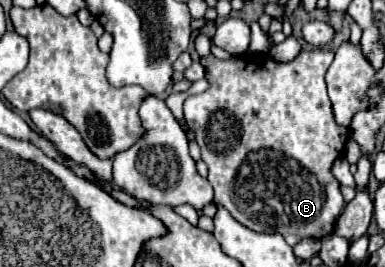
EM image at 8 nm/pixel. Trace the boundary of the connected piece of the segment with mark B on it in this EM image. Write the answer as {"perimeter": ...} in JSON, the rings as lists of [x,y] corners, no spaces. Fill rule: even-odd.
{"perimeter":[[[302,50],[292,62],[286,62],[286,64],[274,62],[268,54],[244,54],[244,56],[238,56],[236,60],[218,60],[218,58],[214,58],[210,54],[208,58],[200,60],[202,66],[206,68],[206,78],[210,82],[210,88],[206,92],[202,92],[202,94],[188,96],[186,102],[184,102],[184,118],[186,118],[188,126],[190,126],[190,130],[194,132],[196,142],[198,142],[200,152],[202,152],[202,160],[208,166],[208,182],[214,188],[214,202],[222,204],[246,228],[250,228],[254,232],[282,234],[284,240],[290,246],[296,246],[304,238],[324,238],[326,234],[332,234],[336,218],[338,218],[338,214],[342,212],[342,208],[346,204],[344,198],[342,198],[342,192],[340,192],[340,184],[336,182],[336,178],[330,172],[332,162],[342,154],[344,144],[348,140],[348,128],[338,126],[334,122],[332,104],[330,104],[330,98],[326,94],[324,74],[326,74],[328,66],[332,64],[332,58],[334,58],[334,54],[330,50]]]}

